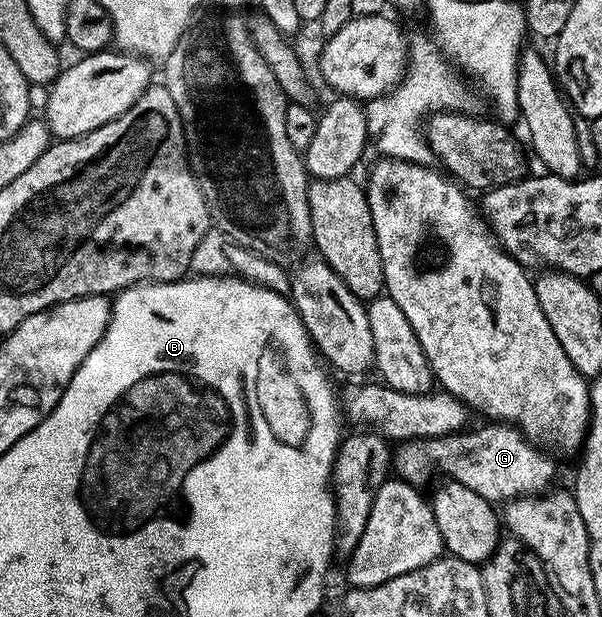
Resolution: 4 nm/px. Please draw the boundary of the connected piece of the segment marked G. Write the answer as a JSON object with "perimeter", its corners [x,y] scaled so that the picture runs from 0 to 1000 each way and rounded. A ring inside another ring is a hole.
{"perimeter":[[[806,689],[812,690],[796,692],[787,703],[761,700],[738,703],[733,710],[686,710],[681,716],[664,718],[650,742],[658,773],[699,791],[733,755],[734,770],[741,776],[782,791],[784,797],[792,797],[817,817],[837,817],[854,807],[897,804],[920,786],[924,752],[909,737],[897,736],[905,733],[880,716],[857,690]]]}

